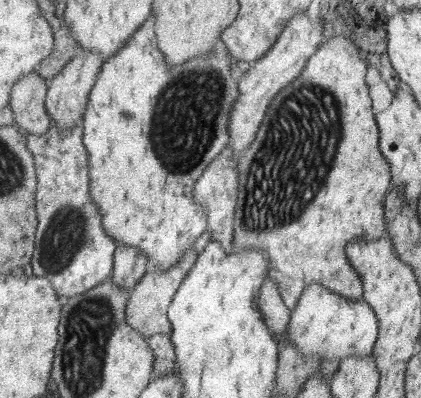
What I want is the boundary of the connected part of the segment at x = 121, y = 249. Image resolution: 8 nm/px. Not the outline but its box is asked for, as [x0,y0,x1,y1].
[111,245,149,291]

